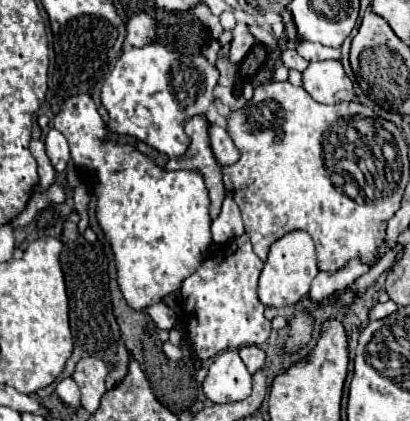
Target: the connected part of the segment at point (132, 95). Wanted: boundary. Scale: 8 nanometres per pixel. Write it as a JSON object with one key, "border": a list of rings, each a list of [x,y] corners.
{"border":[[[166,41],[144,47],[130,47],[116,61],[106,77],[100,101],[108,111],[108,127],[112,133],[144,141],[168,159],[182,157],[190,145],[184,131],[184,119],[206,113],[214,101],[214,87],[218,83],[218,69],[208,63],[204,55],[184,55]]]}

